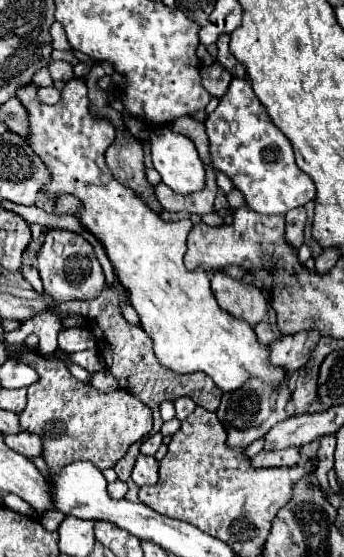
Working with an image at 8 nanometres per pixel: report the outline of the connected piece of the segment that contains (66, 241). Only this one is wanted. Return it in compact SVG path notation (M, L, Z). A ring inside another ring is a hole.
M49 230L45 234L43 246L37 252L37 270L41 274L45 294L55 302L93 300L105 288L105 276L93 252L93 246L81 234L69 230Z

